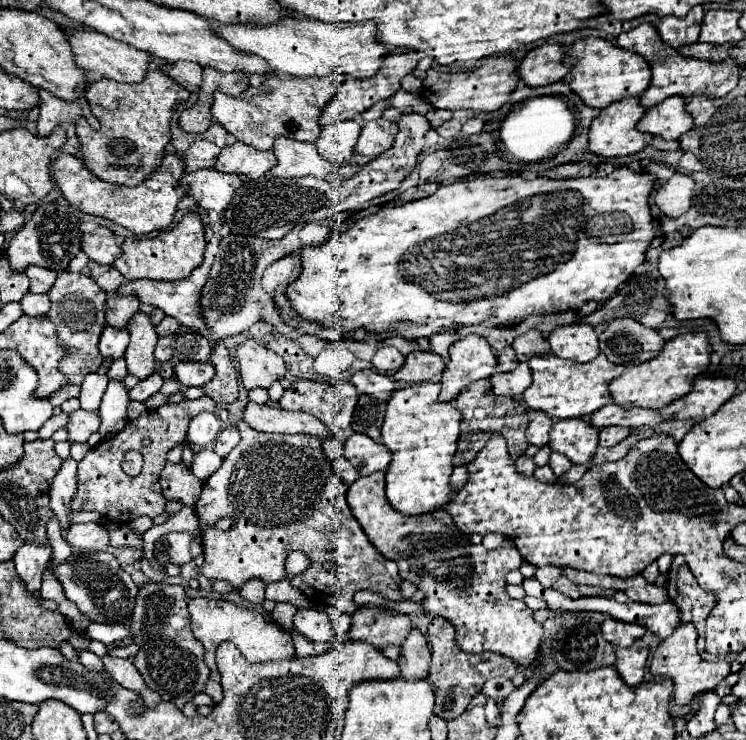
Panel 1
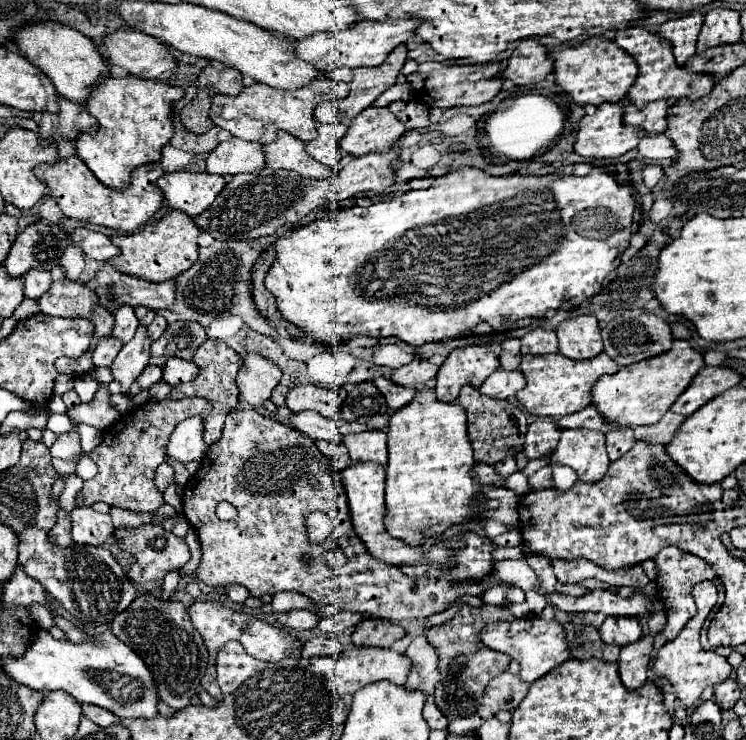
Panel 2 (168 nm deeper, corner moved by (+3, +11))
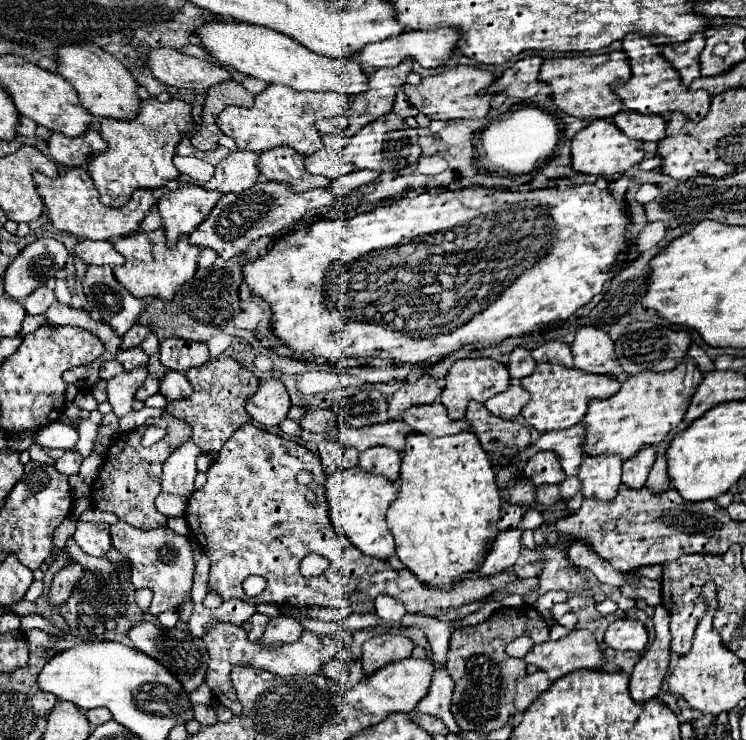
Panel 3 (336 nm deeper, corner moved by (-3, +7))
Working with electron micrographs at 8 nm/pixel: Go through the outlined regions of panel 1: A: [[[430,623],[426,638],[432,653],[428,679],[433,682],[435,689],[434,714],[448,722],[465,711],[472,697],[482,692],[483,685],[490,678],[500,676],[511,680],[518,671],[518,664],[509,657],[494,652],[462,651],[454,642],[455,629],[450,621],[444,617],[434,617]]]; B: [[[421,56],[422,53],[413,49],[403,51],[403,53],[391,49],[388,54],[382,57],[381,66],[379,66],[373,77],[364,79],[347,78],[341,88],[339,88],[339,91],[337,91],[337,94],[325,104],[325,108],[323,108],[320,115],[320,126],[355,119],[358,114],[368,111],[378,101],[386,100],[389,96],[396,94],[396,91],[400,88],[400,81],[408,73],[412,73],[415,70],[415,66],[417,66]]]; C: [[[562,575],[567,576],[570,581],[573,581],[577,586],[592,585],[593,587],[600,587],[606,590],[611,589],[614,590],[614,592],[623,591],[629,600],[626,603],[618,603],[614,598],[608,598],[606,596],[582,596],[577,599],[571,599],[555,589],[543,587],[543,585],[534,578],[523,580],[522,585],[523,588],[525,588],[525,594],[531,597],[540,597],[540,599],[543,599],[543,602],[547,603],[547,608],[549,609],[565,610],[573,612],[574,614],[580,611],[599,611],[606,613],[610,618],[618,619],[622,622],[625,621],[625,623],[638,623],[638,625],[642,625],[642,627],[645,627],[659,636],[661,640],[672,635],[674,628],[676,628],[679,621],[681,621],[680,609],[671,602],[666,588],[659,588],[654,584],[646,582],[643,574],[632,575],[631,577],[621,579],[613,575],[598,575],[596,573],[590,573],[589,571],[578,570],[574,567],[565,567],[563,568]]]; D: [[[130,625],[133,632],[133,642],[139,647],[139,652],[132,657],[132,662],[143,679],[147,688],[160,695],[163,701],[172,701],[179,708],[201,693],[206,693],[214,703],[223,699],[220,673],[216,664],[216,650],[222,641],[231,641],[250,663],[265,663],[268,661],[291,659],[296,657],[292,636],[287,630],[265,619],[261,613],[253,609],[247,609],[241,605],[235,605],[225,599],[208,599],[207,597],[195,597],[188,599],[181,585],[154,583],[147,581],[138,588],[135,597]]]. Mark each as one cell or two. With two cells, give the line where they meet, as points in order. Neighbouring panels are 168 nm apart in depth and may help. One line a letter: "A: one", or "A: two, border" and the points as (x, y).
A: one
B: one
C: two, border (629, 600), (650, 604), (661, 604), (670, 600)
D: two, border (188, 599), (190, 629), (202, 644), (203, 660), (209, 669), (203, 691)

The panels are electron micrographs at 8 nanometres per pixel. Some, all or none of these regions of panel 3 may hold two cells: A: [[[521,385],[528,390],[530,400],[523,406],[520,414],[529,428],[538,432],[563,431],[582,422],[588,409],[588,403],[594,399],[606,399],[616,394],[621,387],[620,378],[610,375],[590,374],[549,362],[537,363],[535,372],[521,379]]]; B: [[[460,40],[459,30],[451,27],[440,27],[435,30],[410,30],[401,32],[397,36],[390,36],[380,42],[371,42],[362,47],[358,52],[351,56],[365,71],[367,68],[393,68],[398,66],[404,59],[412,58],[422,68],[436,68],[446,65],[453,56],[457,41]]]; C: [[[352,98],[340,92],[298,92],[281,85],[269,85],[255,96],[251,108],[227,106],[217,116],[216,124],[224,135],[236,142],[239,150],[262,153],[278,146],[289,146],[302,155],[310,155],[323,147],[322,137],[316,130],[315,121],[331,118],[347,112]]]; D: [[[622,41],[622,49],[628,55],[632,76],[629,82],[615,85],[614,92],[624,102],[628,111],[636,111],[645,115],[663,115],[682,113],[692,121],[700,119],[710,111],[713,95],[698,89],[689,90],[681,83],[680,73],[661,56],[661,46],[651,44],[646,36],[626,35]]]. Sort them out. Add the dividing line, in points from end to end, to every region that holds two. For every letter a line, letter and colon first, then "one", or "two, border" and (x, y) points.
A: one
B: one
C: one
D: one

